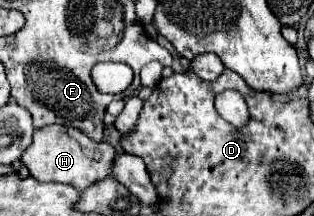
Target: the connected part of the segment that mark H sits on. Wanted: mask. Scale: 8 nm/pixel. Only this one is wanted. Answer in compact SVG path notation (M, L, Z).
M49 124L47 128L39 128L33 134L33 144L23 152L21 160L29 168L29 174L39 182L63 182L71 184L77 190L85 190L97 180L103 180L111 174L113 160L117 152L115 148L101 140L95 142L77 128L61 126L61 124Z

